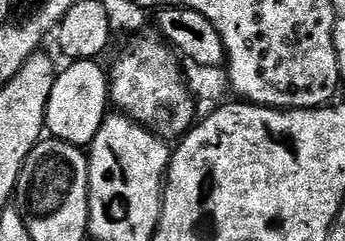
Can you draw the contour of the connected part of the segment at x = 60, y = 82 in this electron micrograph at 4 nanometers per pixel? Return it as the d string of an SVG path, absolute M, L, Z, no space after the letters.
M76 59L67 62L67 67L55 74L52 93L46 106L45 126L53 138L86 149L96 137L111 102L108 75L105 70L102 72L100 64L92 59Z

